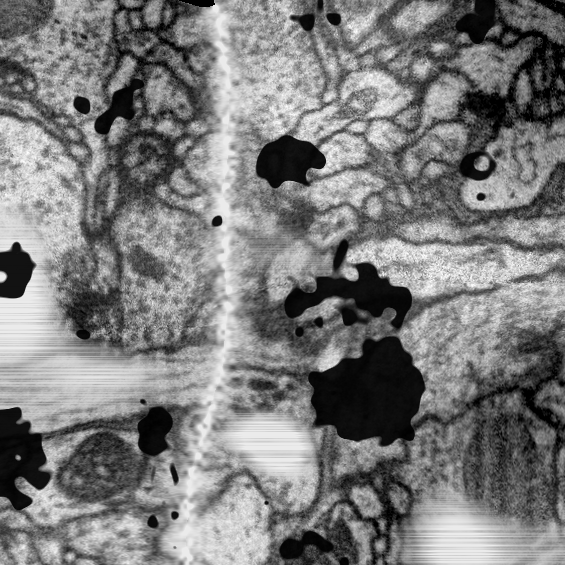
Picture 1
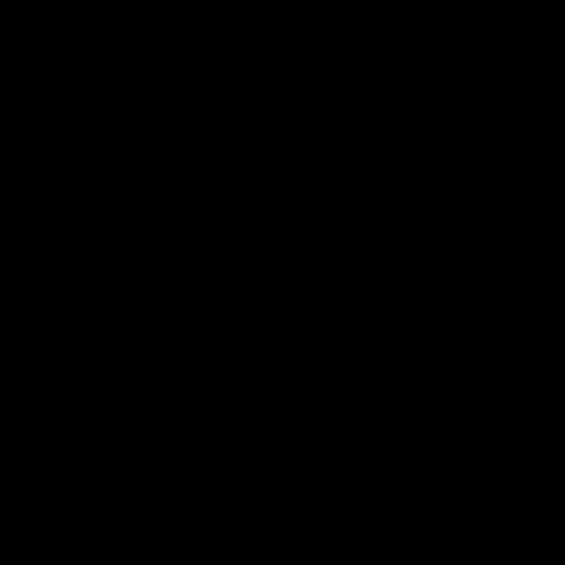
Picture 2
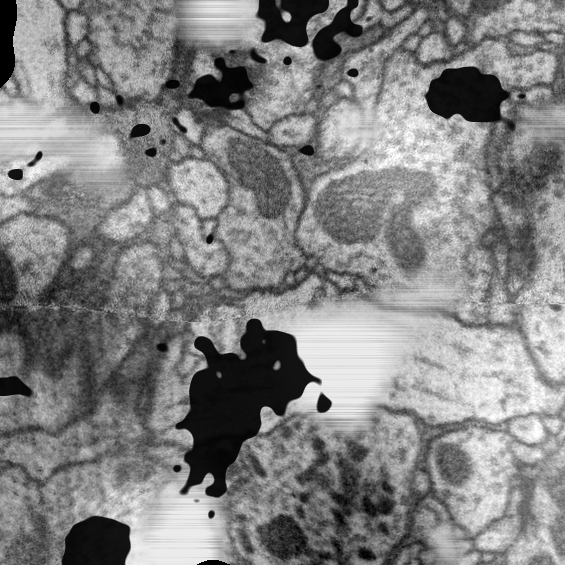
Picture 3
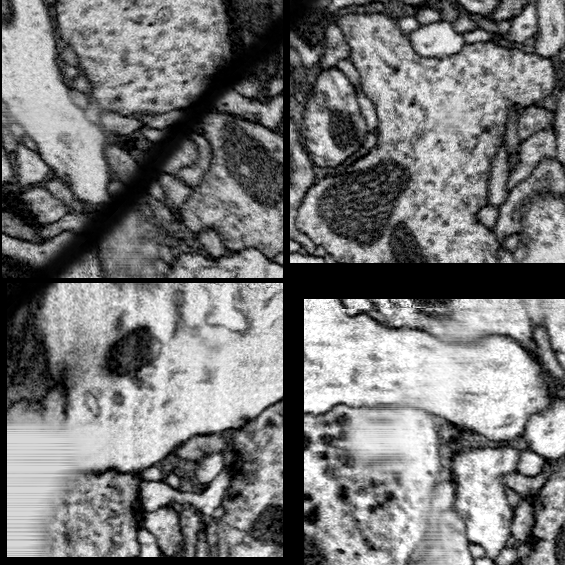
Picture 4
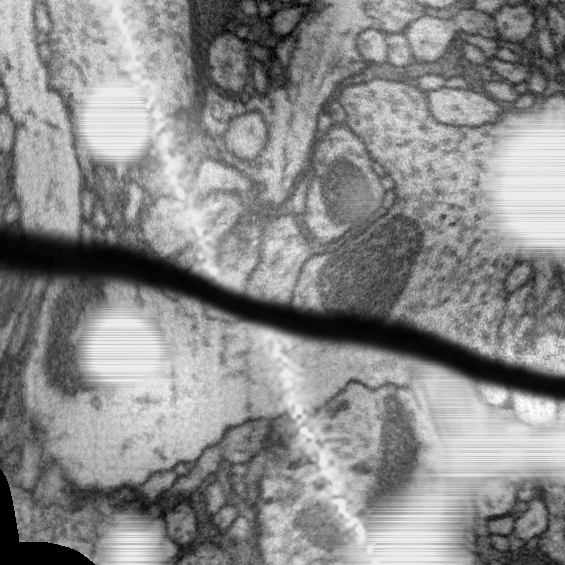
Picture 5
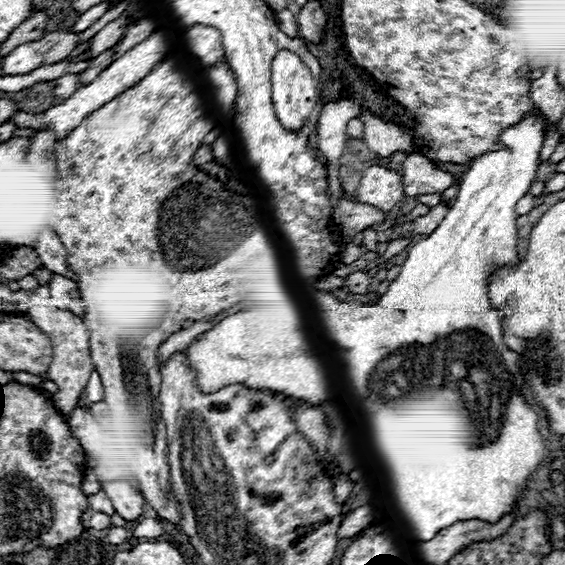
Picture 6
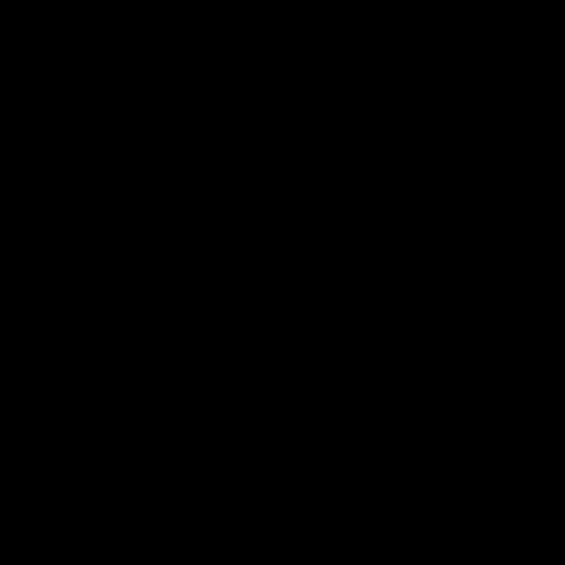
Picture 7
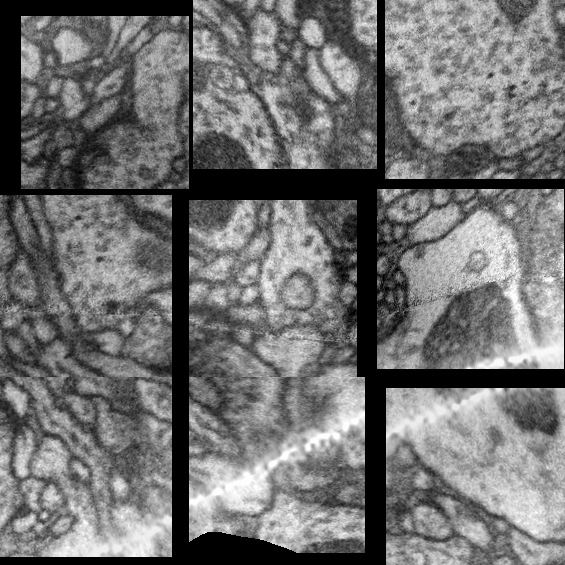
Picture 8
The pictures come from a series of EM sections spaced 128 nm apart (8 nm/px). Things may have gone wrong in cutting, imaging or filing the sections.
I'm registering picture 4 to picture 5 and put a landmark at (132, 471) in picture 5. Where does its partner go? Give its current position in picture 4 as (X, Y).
(116, 469)

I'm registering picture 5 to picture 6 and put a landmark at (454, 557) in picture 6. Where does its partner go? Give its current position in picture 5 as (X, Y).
(74, 530)

